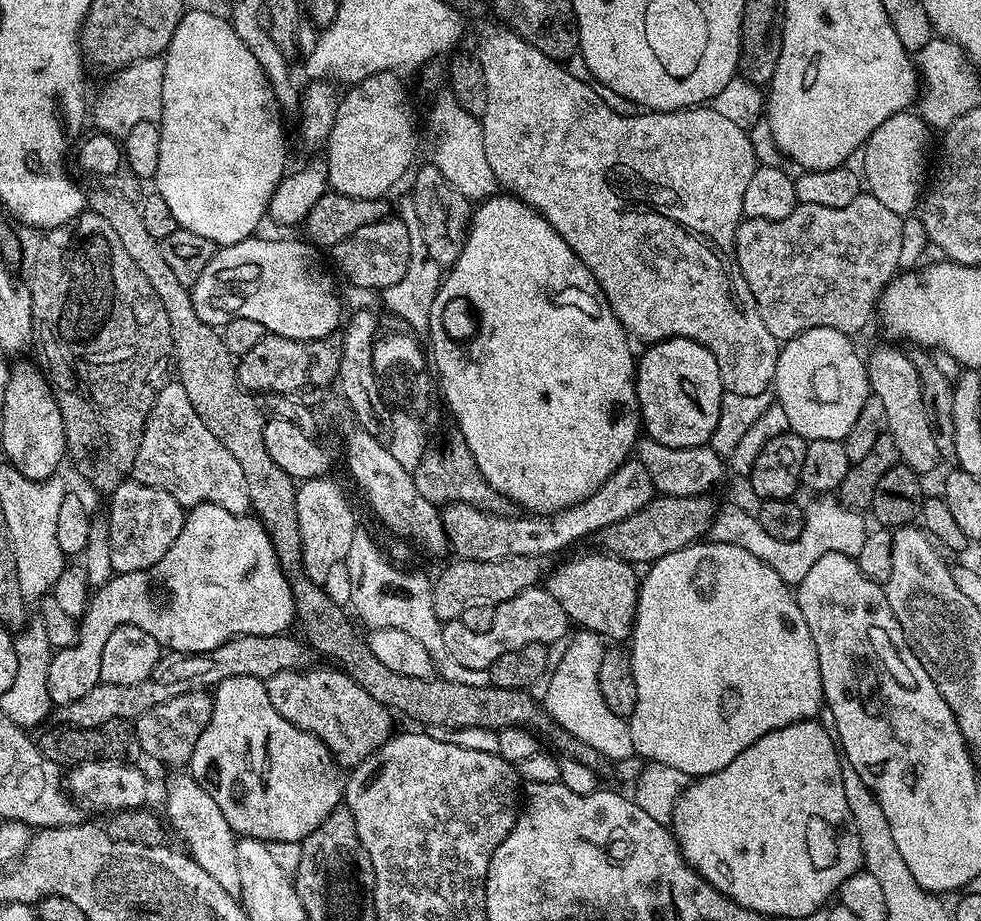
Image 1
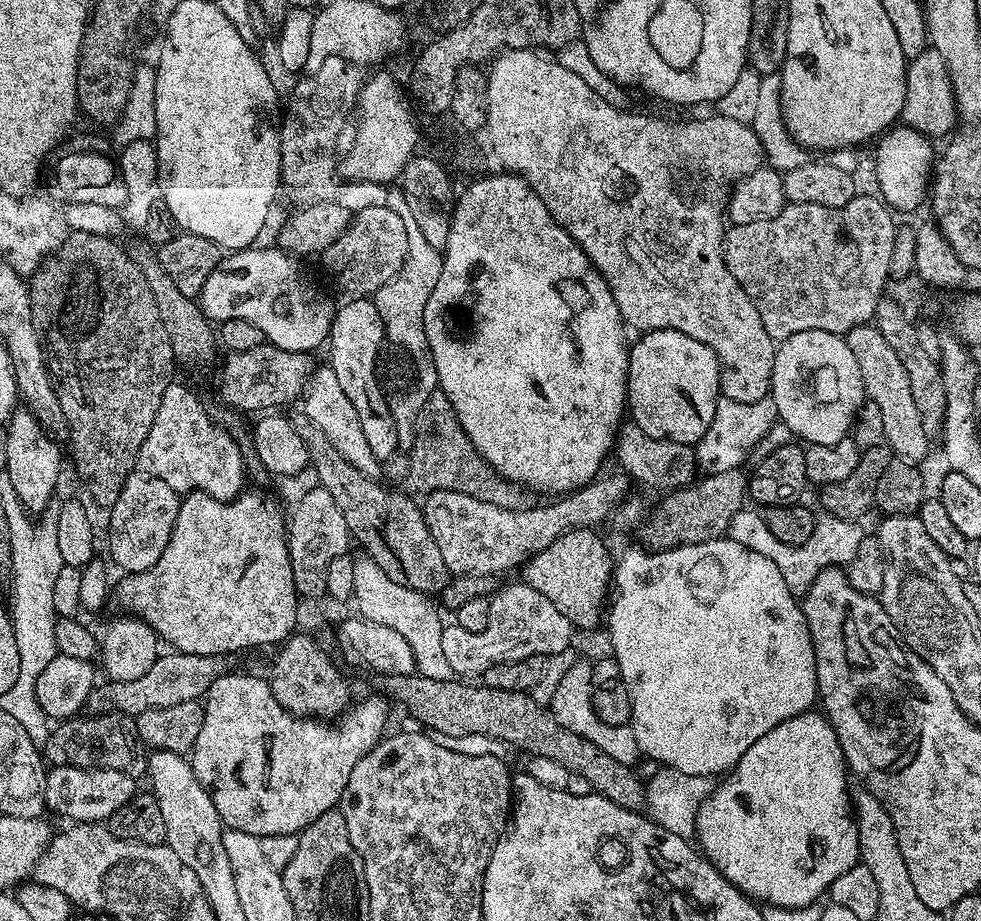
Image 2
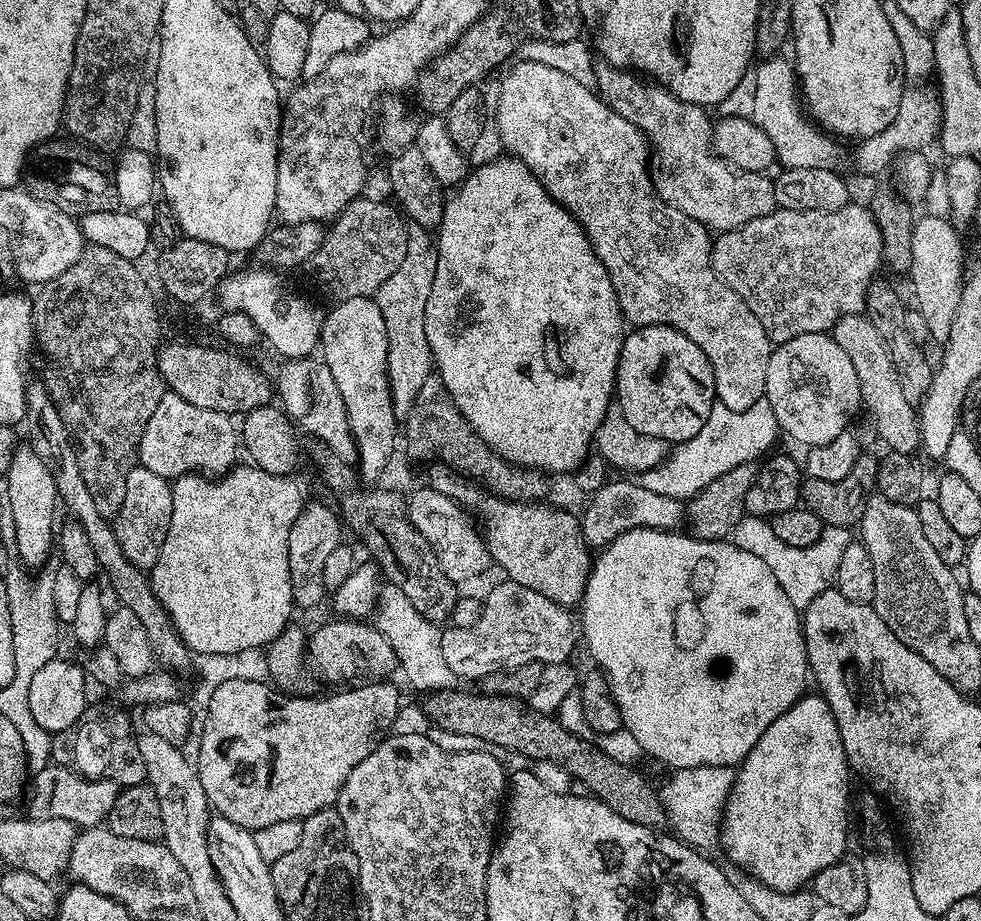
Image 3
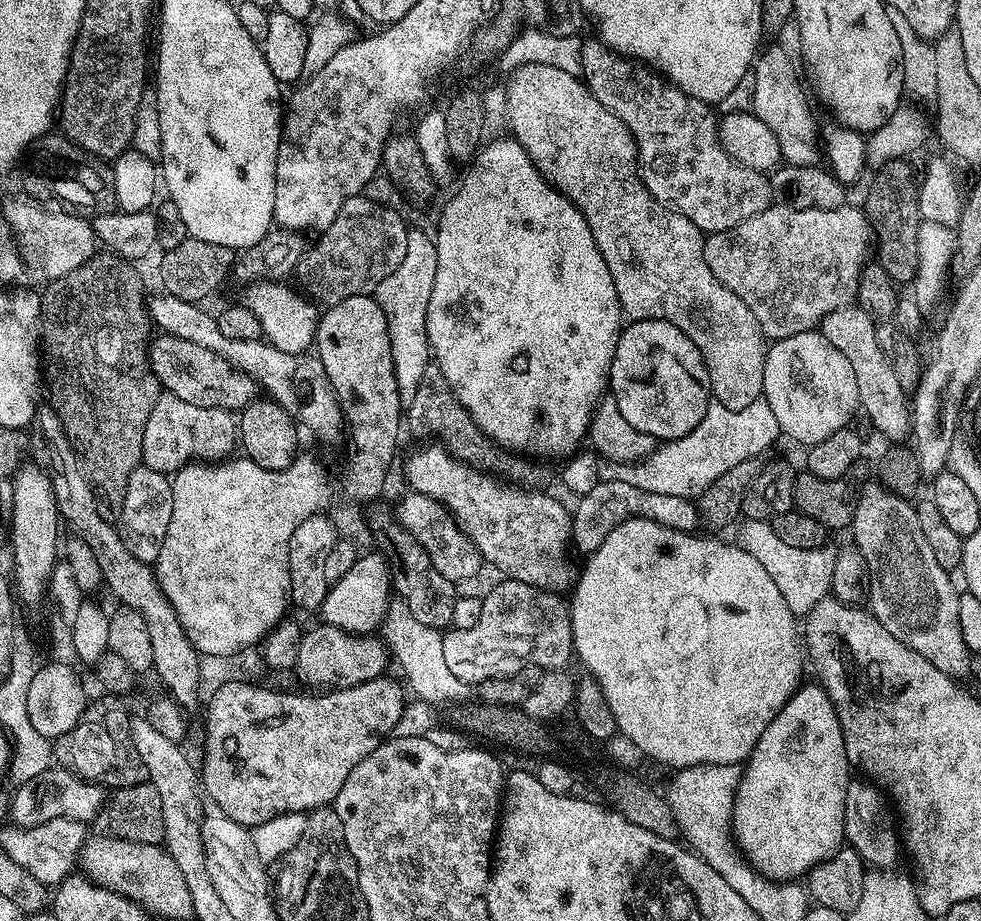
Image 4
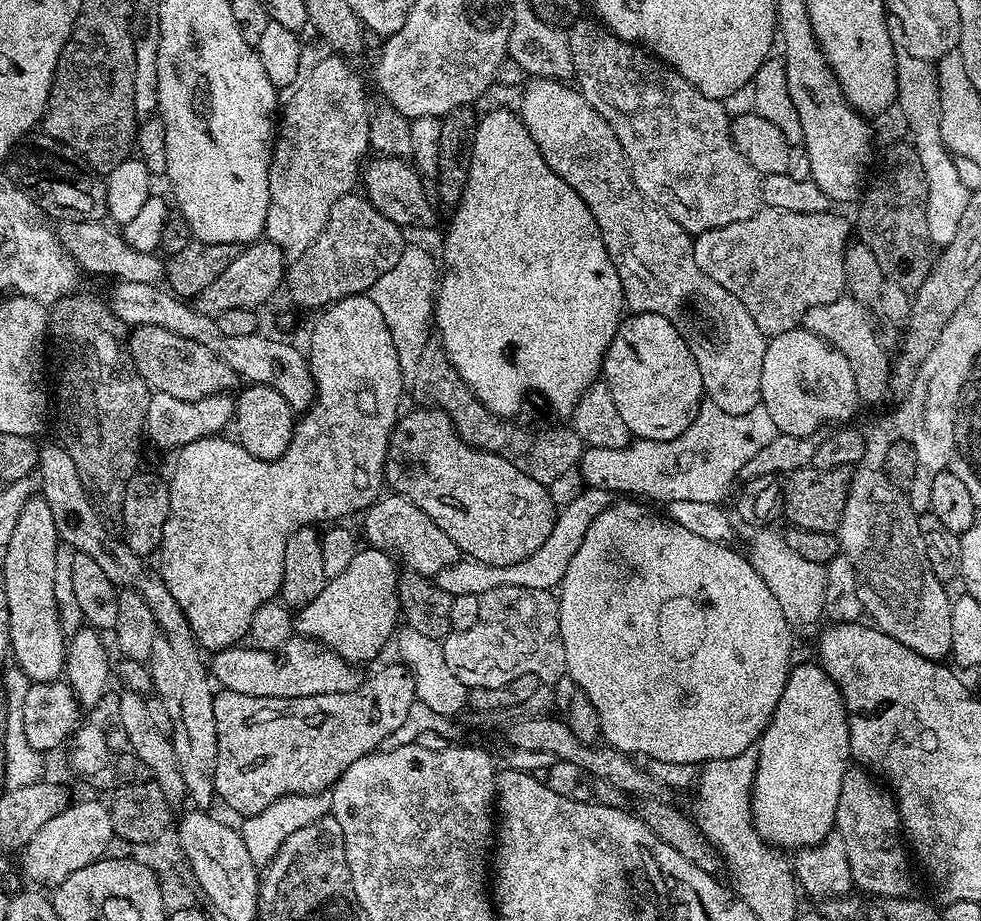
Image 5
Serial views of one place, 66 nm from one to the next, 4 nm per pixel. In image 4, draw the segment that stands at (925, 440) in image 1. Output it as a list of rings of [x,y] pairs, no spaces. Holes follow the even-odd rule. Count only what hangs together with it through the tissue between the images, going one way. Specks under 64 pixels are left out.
[[[859,306],[839,308],[826,314],[820,320],[818,330],[838,350],[838,354],[846,357],[846,362],[854,370],[854,382],[858,382],[859,411],[868,415],[868,420],[885,436],[888,442],[904,442],[910,436],[910,400],[898,386],[898,378],[894,375],[889,353],[880,345],[876,337],[878,325],[869,312]]]

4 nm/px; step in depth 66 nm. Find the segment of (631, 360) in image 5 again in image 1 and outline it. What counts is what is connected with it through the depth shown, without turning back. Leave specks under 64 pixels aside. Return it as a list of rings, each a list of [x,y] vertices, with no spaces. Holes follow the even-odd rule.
[[[670,338],[649,343],[636,361],[636,394],[640,403],[640,423],[647,439],[657,440],[662,446],[671,448],[703,448],[718,426],[718,414],[724,397],[724,383],[714,362],[714,354],[706,346],[690,338]]]

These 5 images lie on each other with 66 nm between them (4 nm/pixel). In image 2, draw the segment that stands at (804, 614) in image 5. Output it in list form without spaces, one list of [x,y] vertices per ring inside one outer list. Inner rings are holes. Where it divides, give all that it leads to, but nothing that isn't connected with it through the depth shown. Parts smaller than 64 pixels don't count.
[[[745,506],[738,514],[734,514],[734,520],[728,526],[727,539],[738,542],[750,550],[758,550],[758,554],[770,558],[770,562],[774,562],[774,566],[778,566],[778,571],[781,572],[786,586],[790,586],[790,590],[797,594],[807,592],[808,587],[814,582],[814,578],[818,578],[818,574],[822,570],[849,565],[858,551],[859,543],[866,535],[865,529],[860,529],[861,525],[855,520],[820,514],[817,515],[812,537],[798,546],[790,546],[778,542],[778,538],[774,538],[774,534],[770,534],[770,530],[766,530],[761,513],[759,511],[751,512],[751,510],[756,511]]]

